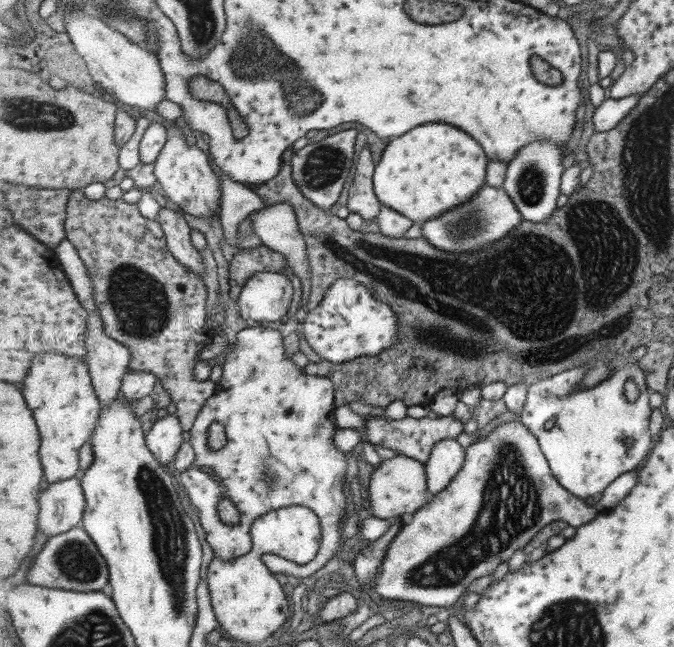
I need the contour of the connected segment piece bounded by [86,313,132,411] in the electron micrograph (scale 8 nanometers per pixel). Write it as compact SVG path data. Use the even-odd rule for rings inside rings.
M88 314L88 365L100 396L103 411L121 394L122 382L131 360L131 351L118 340L109 337L100 314Z

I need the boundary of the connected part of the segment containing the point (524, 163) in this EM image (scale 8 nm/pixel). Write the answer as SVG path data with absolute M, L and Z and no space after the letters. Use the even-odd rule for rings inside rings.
M538 140L520 150L517 158L514 158L507 166L507 179L503 188L513 198L513 203L524 216L525 221L542 223L557 212L557 198L561 196L561 178L565 172L563 160L567 150L560 148L552 140Z

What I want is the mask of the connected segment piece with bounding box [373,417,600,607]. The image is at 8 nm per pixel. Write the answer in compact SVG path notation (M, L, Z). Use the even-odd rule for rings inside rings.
M519 417L512 422L497 426L484 438L478 437L466 451L468 453L465 464L459 474L455 476L453 482L443 492L435 494L429 503L421 507L410 519L407 519L403 528L398 532L396 539L389 545L383 564L380 566L380 571L375 580L373 580L375 591L380 596L391 598L391 600L413 600L413 602L420 602L429 606L455 606L460 594L465 595L465 591L469 588L471 582L481 578L481 576L487 576L487 574L495 572L503 562L509 563L515 552L522 549L523 546L527 546L547 524L551 524L555 520L561 520L577 529L589 524L599 514L600 510L597 507L589 506L585 499L576 497L564 485L557 482L557 478L553 476L553 472L549 468L549 462L545 458L544 450L541 449L539 439L529 430L527 424L523 424L520 421Z

